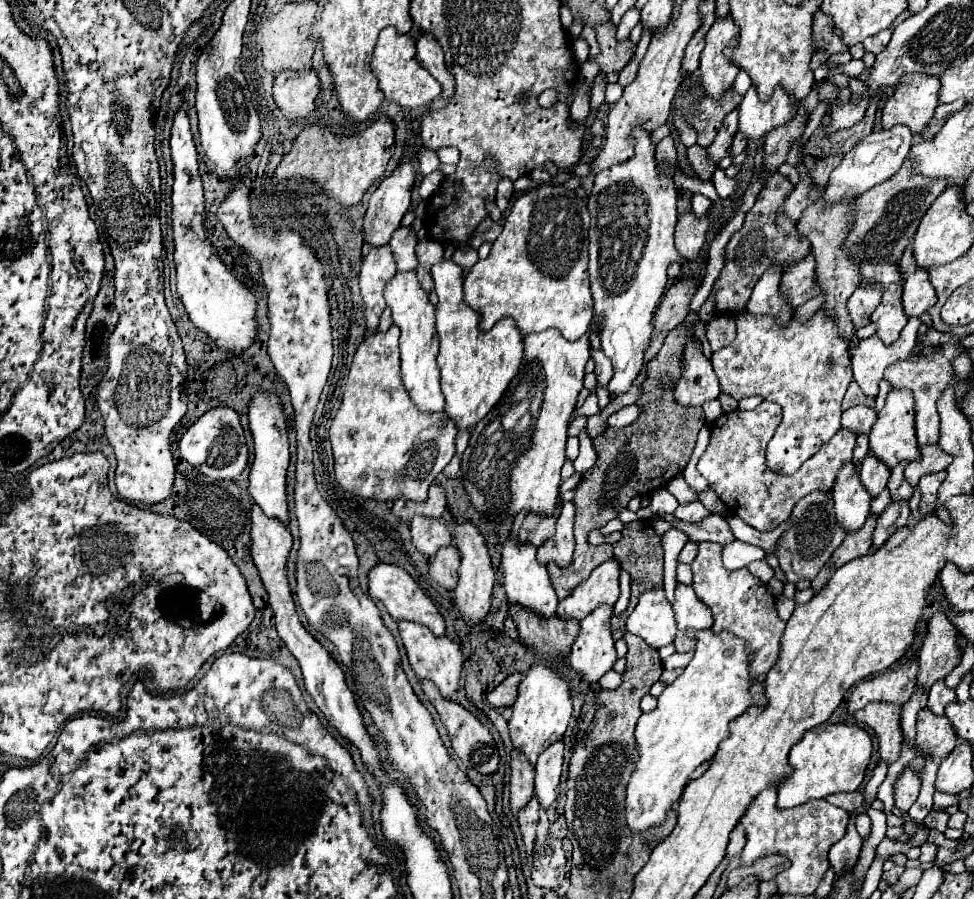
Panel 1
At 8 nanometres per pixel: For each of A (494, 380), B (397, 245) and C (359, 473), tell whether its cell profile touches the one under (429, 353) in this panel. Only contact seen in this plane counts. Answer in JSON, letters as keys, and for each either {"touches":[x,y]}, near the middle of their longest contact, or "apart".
{"A":{"touches":[436,359]},"B":{"touches":[405,271]},"C":{"touches":[402,379]}}

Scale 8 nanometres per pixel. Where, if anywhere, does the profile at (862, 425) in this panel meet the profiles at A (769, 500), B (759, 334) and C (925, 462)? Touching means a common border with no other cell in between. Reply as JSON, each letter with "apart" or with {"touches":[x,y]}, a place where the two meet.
{"A":{"touches":[849,430]},"B":{"touches":[840,418]},"C":"apart"}

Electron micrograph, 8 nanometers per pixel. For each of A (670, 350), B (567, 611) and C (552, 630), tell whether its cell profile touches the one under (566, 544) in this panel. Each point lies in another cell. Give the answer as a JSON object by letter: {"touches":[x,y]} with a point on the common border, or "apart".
{"A":{"touches":[574,540]},"B":"apart","C":"apart"}

